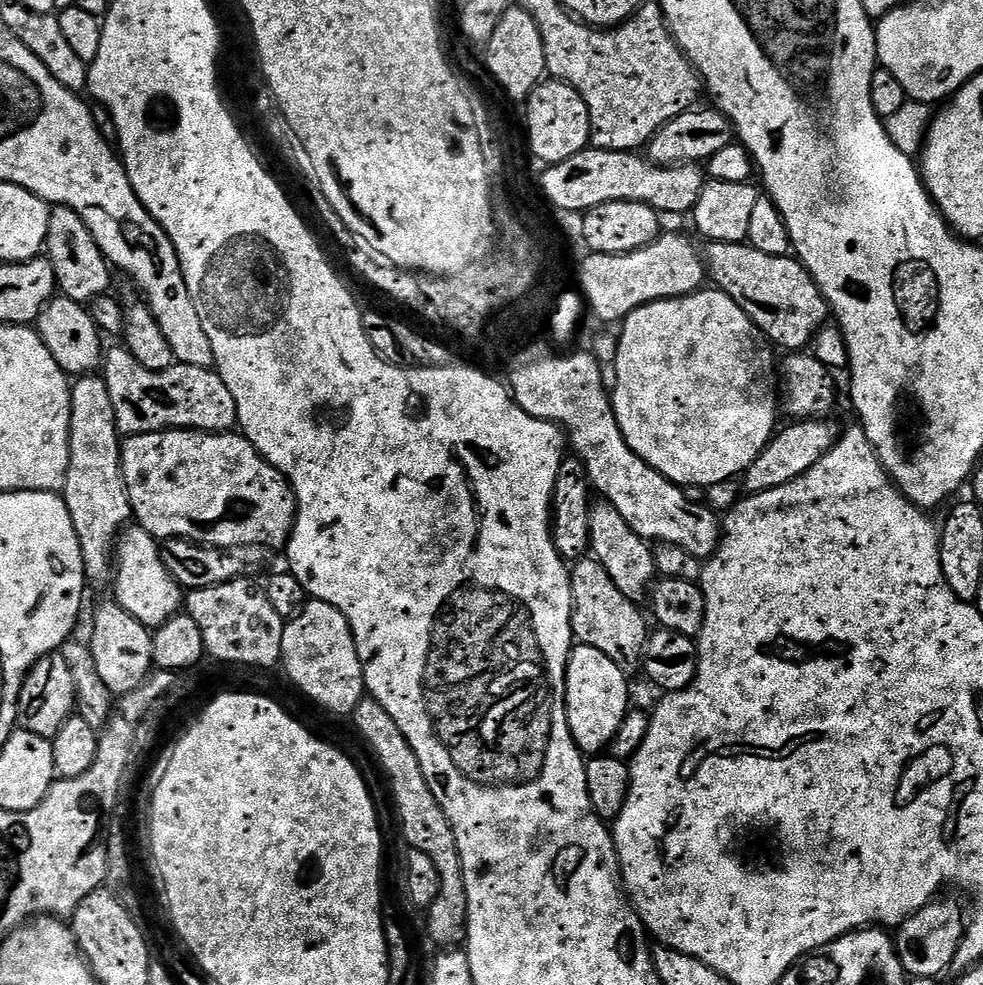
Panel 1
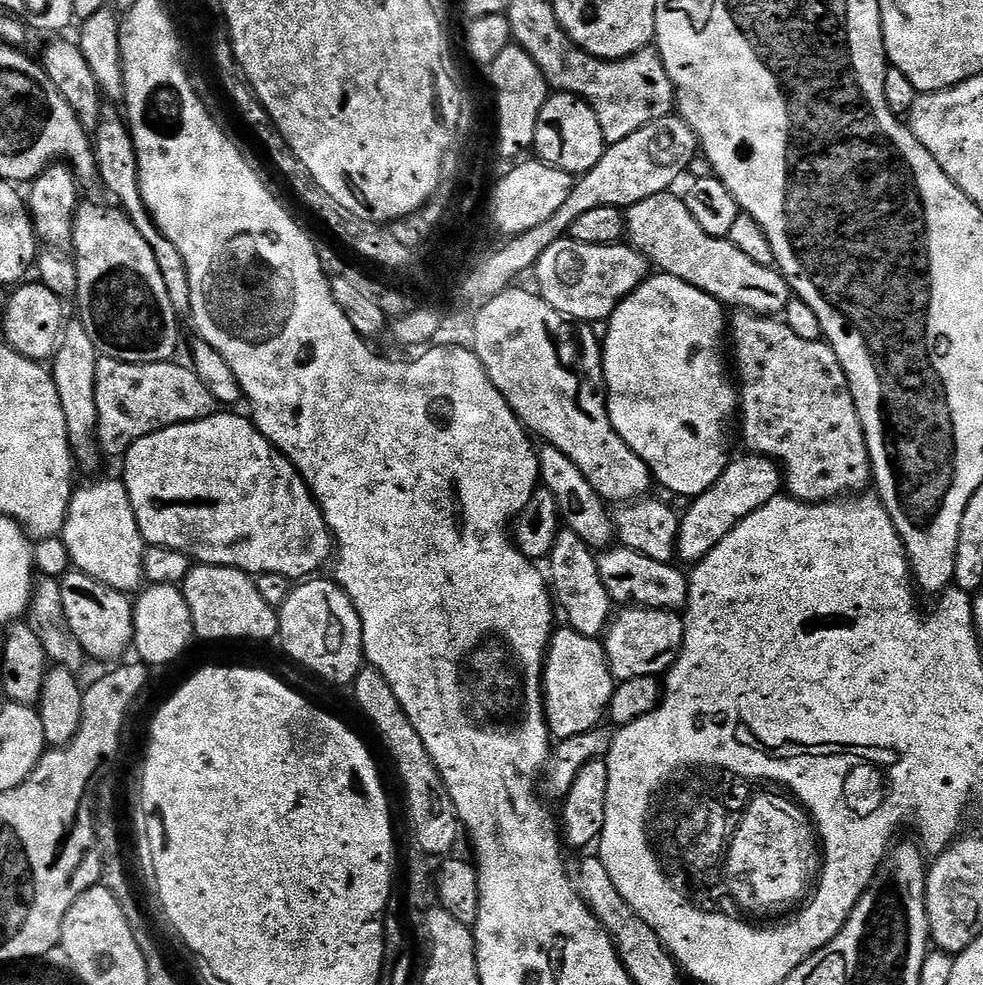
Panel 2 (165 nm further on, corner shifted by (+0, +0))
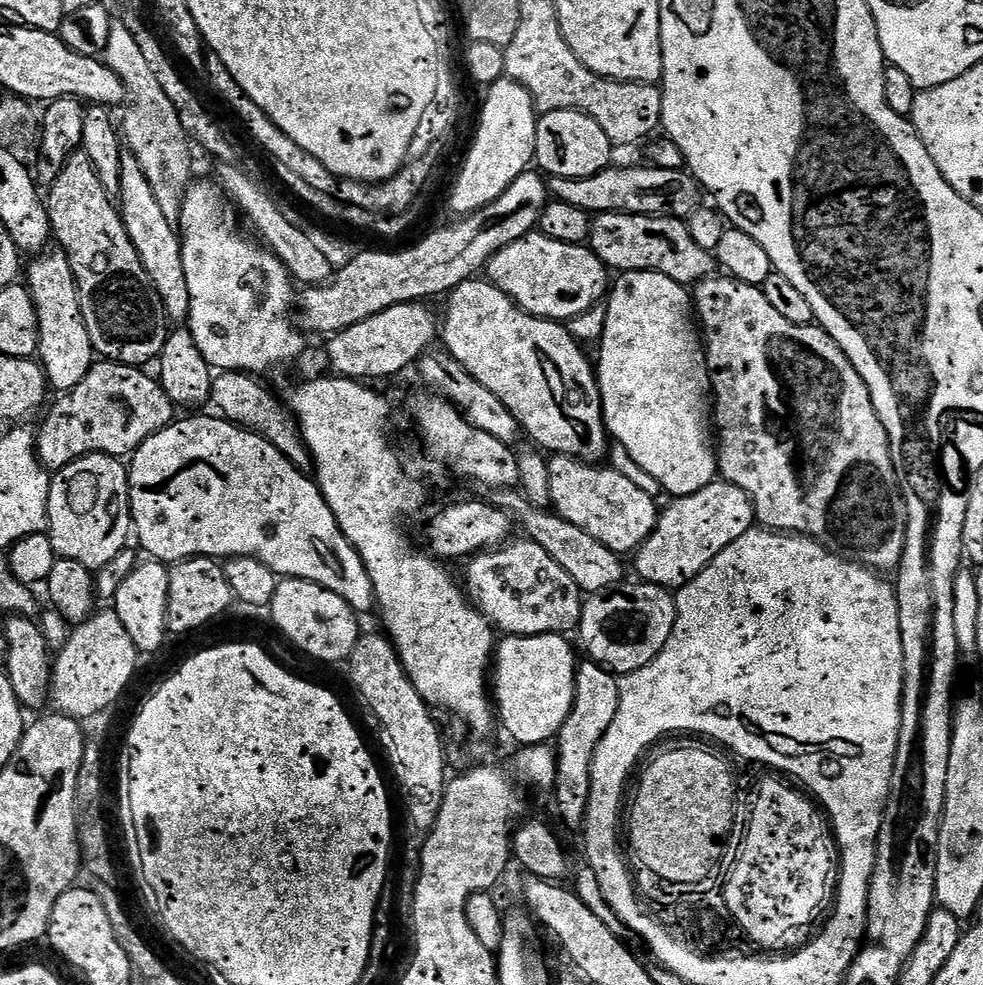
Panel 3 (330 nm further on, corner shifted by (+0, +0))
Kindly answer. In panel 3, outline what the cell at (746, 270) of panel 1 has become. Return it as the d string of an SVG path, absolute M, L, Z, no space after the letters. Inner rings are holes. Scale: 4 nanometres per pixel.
M599 213L592 221L590 247L597 258L617 273L657 272L685 286L695 286L701 280L707 280L718 268L713 253L702 250L702 246L690 238L690 230L683 219L663 214Z

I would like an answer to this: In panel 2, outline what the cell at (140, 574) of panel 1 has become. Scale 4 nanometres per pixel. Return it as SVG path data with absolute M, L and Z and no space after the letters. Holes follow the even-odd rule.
M123 479L100 480L97 484L84 484L81 488L79 485L72 494L62 539L75 571L84 572L125 594L135 593L145 583L146 541L140 533L138 518Z

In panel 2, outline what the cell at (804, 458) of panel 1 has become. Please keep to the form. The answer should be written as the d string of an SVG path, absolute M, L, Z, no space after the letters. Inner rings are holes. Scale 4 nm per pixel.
M744 454L741 460L733 459L725 470L702 495L695 497L692 504L680 516L680 533L676 543L676 555L685 565L692 566L704 559L742 518L754 514L766 502L770 502L774 497L781 495L782 473L780 465L776 461L765 456L754 456ZM688 563L688 564L687 564Z

